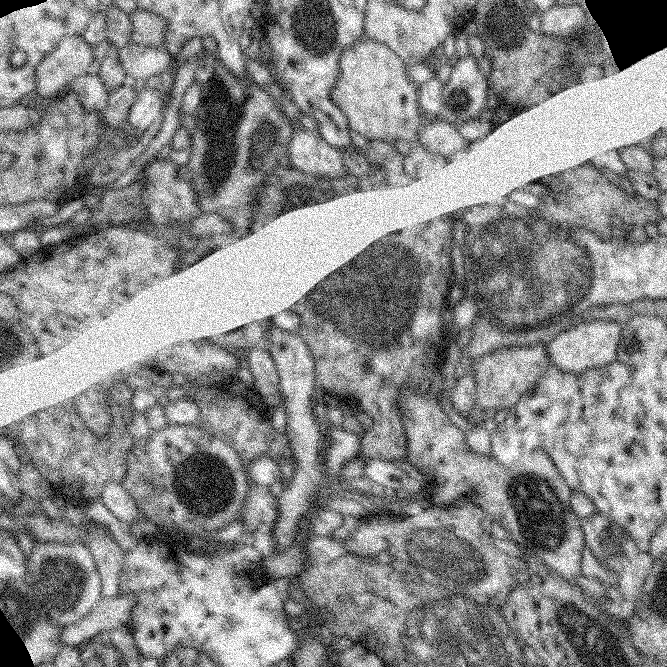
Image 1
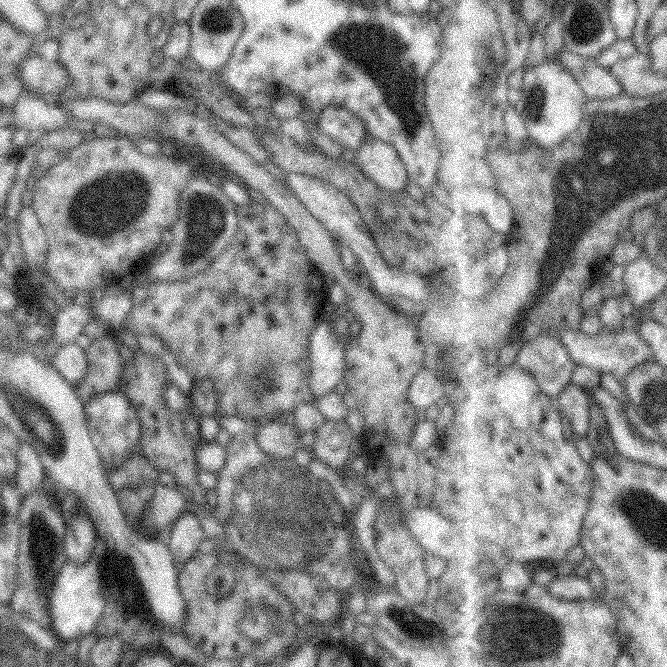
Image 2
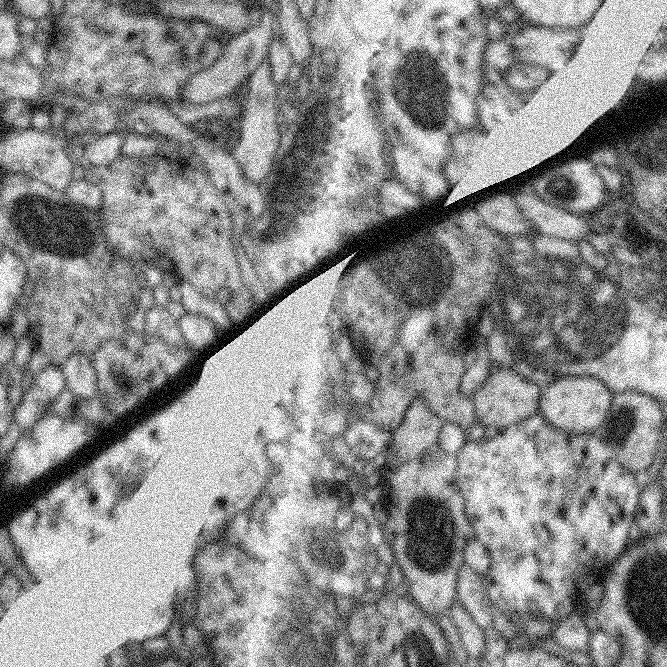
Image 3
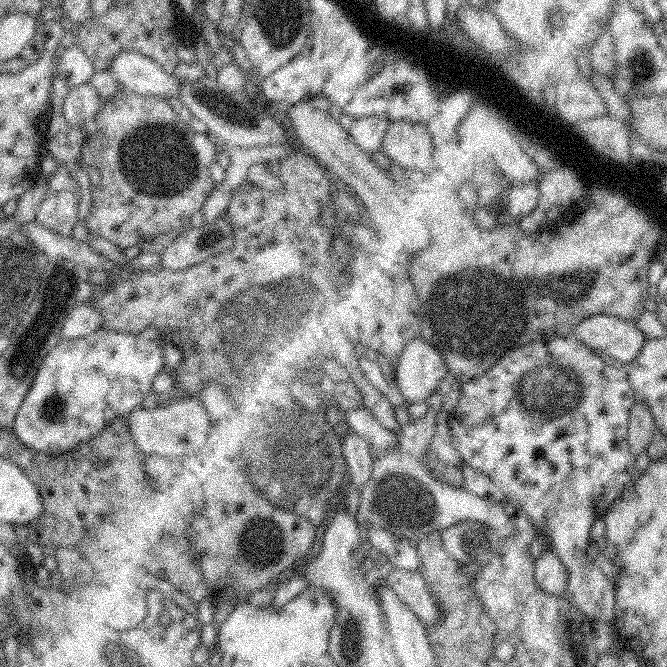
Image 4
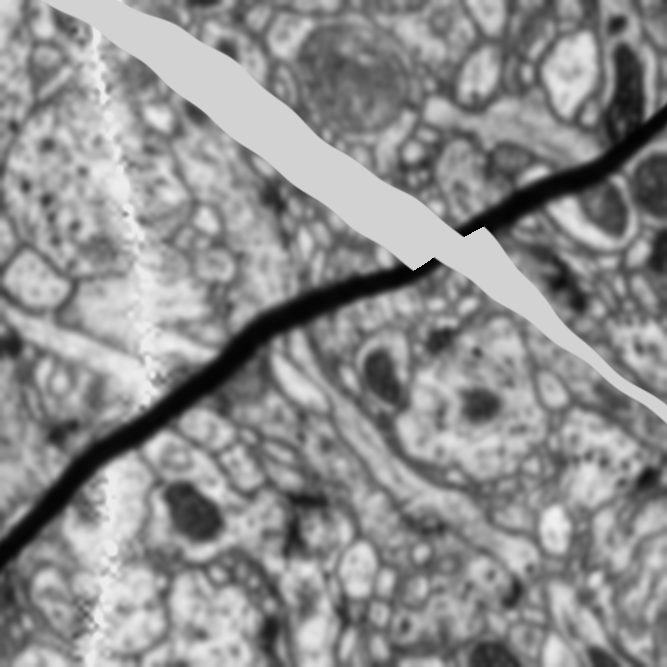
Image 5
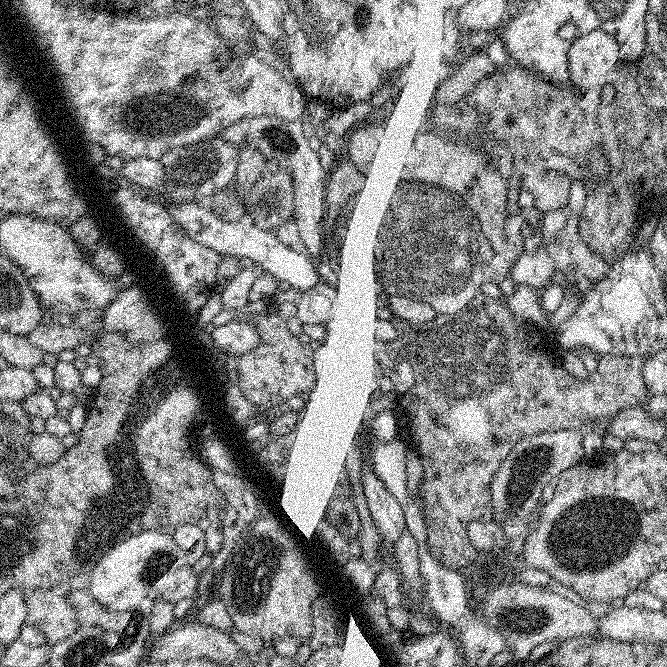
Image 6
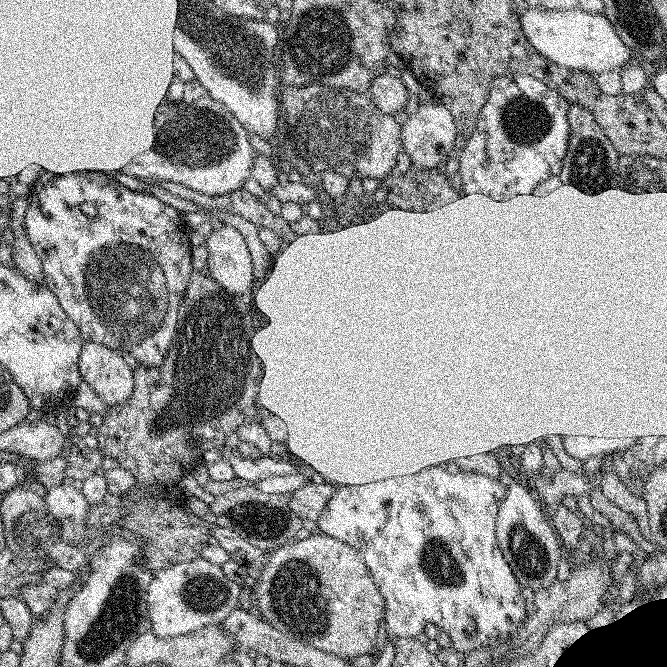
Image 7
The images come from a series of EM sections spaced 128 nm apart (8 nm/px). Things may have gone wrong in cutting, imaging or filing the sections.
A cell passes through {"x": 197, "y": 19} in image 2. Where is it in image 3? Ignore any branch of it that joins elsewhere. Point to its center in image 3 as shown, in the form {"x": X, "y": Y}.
{"x": 280, "y": 58}

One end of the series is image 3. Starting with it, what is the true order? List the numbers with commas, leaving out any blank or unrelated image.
3, 1, 5, 2, 6, 4, 7

